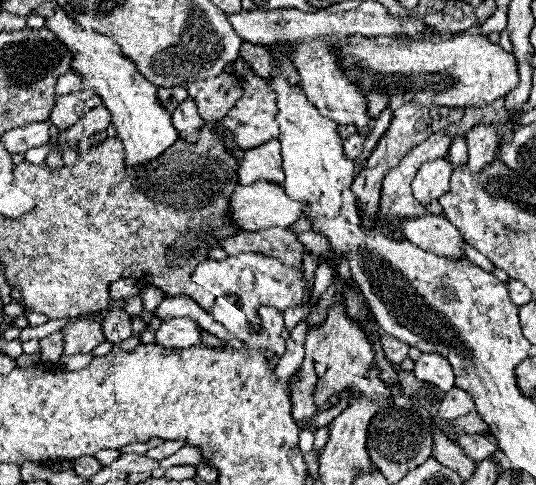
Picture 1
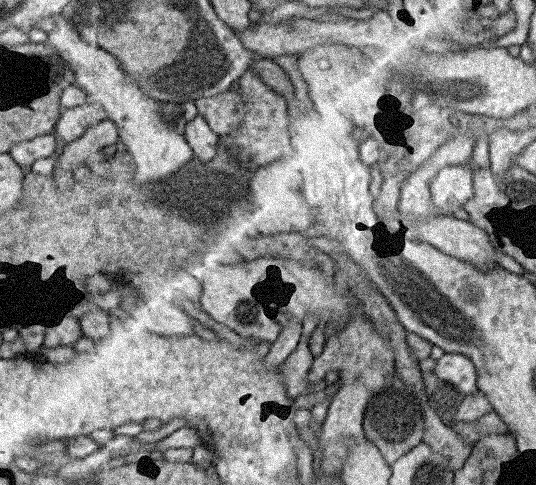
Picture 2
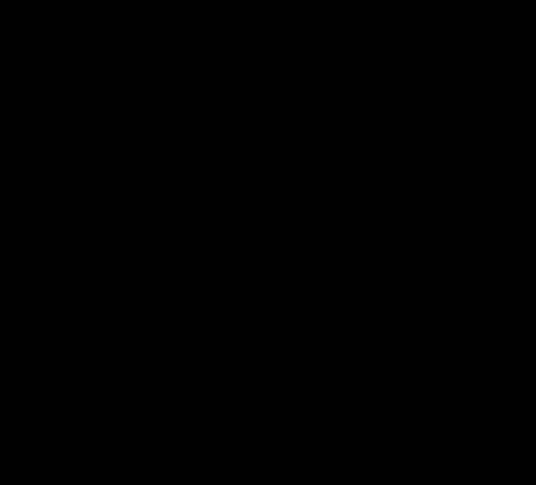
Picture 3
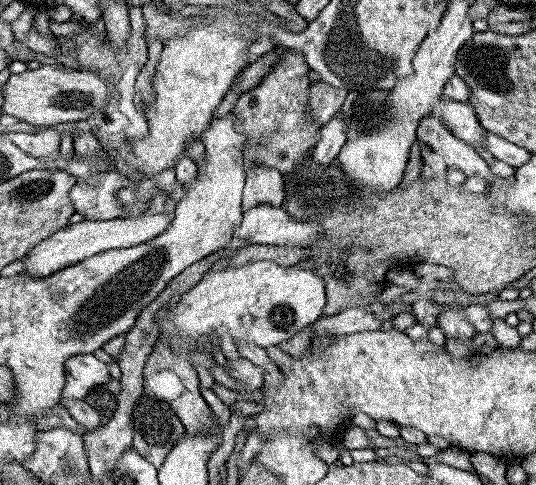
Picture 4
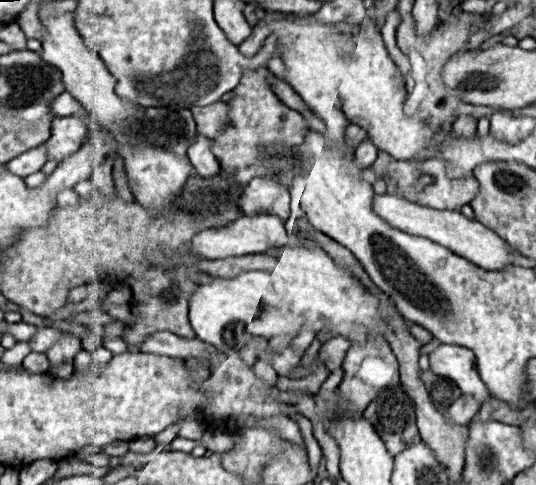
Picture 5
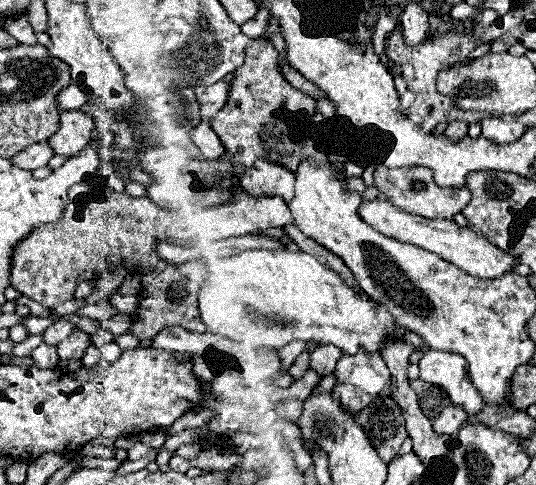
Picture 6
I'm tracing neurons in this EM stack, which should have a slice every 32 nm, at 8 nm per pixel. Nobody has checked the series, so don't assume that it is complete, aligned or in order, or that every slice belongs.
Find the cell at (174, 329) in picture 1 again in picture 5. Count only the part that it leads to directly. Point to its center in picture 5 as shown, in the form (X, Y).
(166, 344)

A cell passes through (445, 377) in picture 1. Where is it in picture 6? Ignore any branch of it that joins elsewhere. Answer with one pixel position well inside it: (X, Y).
(450, 370)

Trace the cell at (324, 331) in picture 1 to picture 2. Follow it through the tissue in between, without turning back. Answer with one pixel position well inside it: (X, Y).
(360, 347)

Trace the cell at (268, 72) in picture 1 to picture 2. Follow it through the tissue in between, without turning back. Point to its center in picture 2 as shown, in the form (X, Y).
(275, 77)

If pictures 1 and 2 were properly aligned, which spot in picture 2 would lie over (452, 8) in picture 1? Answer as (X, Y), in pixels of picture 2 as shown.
(471, 18)

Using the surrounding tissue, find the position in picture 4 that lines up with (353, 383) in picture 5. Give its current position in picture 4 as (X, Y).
(190, 398)

